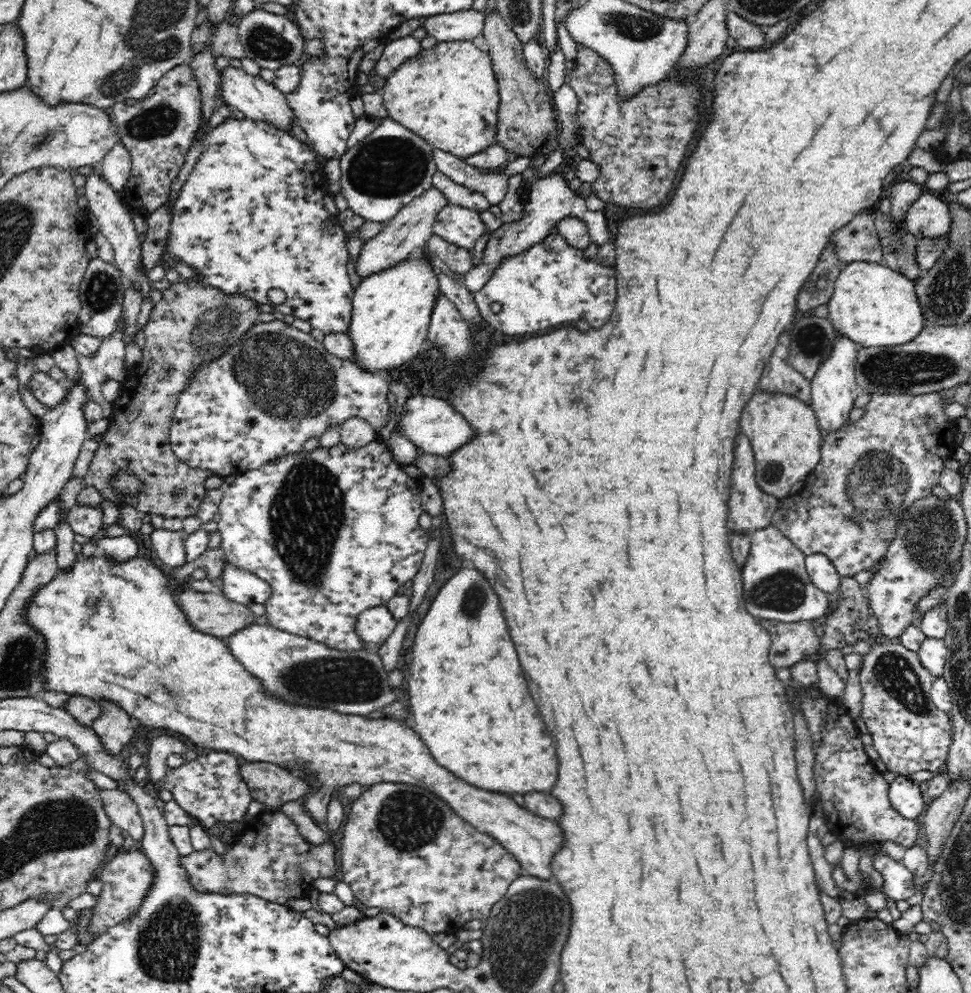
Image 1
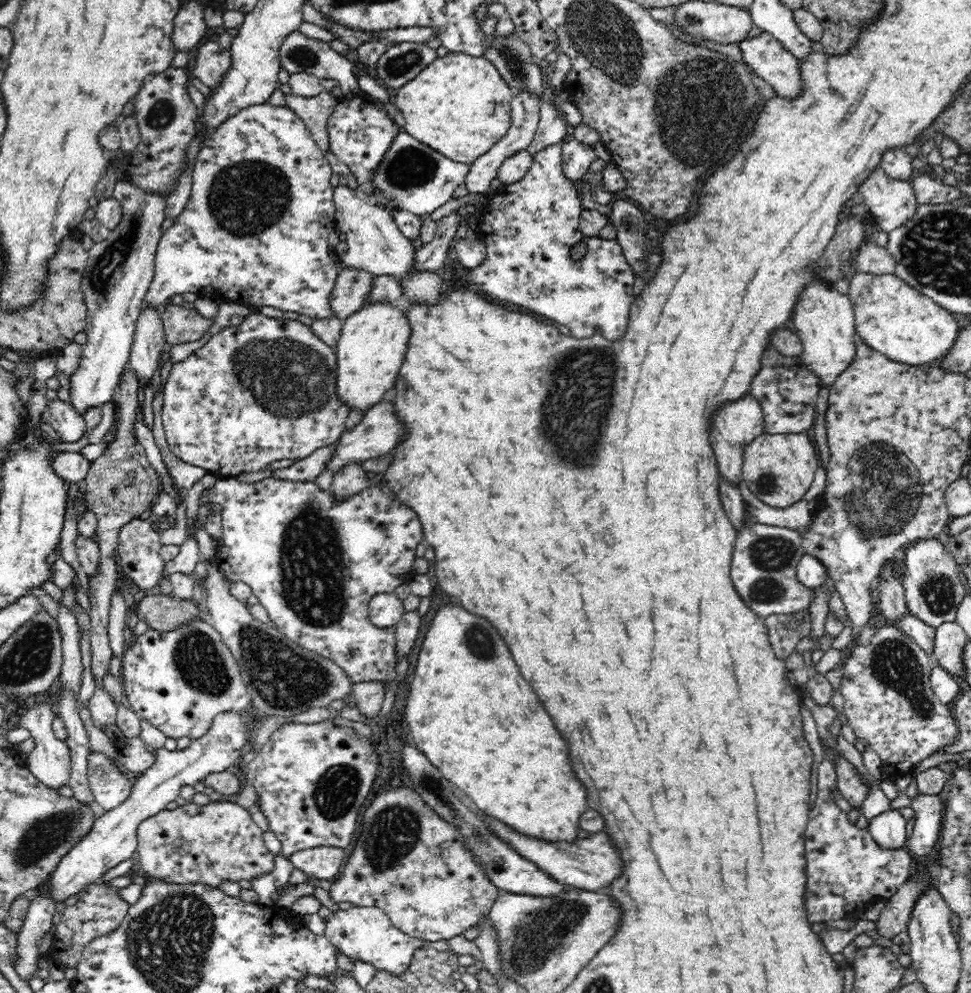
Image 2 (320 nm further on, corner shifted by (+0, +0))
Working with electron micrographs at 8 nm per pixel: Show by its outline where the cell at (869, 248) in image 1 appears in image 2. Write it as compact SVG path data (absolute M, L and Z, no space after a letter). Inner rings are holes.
M864 242L859 247L859 252L855 258L856 268L859 272L873 275L895 274L895 258L888 253L886 248L878 246L876 243L867 244Z

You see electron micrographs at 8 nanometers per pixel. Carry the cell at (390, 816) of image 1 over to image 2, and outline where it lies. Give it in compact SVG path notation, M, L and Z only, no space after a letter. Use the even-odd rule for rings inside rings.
M410 788L382 791L376 796L362 814L357 845L343 870L328 890L332 902L350 902L354 907L381 908L401 932L424 940L429 945L440 946L478 925L482 916L489 914L501 893L484 875L482 867L472 859L472 853L468 853L464 847L458 829L446 823Z

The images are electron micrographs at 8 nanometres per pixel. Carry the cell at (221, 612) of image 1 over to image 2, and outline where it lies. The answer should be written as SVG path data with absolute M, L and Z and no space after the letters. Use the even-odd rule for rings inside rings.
M147 594L133 607L132 612L138 620L145 621L150 629L159 631L174 630L200 616L200 608L192 599L184 601L172 594Z

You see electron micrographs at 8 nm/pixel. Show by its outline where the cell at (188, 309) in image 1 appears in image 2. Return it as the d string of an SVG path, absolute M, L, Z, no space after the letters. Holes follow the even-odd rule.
M167 304L160 311L166 342L172 345L200 340L212 320L202 317L196 309L186 309L182 305Z

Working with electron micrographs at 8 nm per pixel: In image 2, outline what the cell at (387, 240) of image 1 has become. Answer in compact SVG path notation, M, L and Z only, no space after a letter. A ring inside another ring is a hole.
M358 269L340 270L328 298L332 316L345 321L350 315L358 312L370 294L373 277Z

